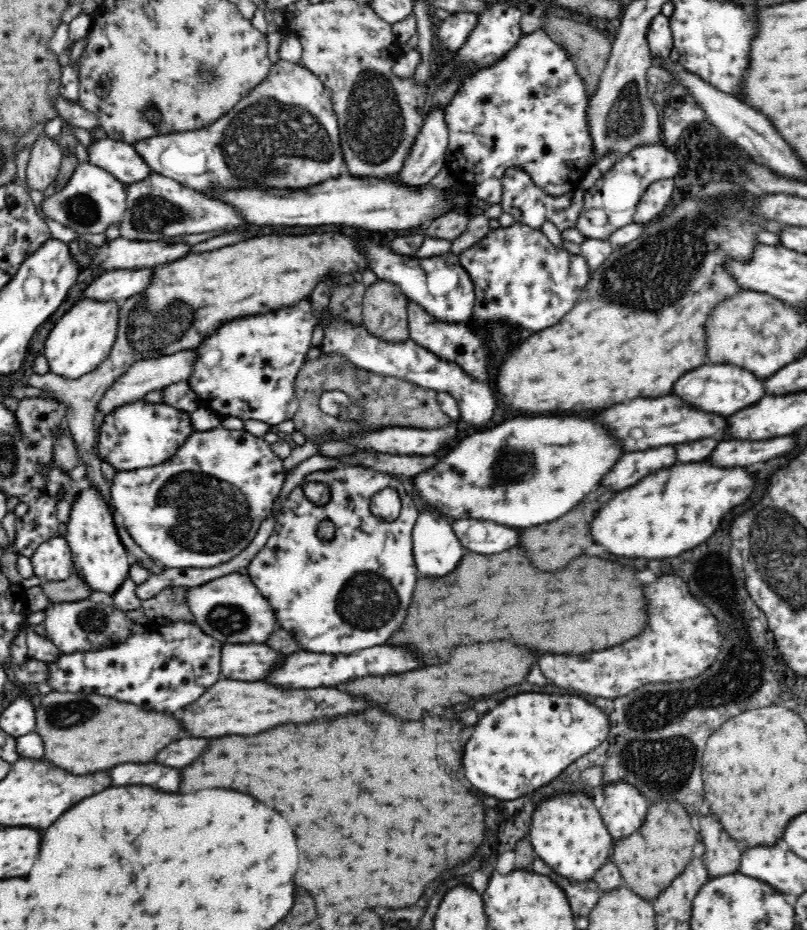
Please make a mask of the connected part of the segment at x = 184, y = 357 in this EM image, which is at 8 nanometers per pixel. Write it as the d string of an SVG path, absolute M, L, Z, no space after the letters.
M186 349L179 350L172 354L167 354L158 358L143 358L132 363L126 372L118 377L106 390L102 396L102 400L98 402L96 410L102 413L109 413L117 406L122 406L137 400L144 399L144 396L151 390L163 389L171 384L178 384L178 382L187 382L194 374L194 366L196 366L196 350Z

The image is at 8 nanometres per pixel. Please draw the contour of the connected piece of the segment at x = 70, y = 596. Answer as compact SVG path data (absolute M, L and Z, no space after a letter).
M75 574L61 581L43 581L39 587L46 596L49 605L62 602L76 602L88 598L91 590Z

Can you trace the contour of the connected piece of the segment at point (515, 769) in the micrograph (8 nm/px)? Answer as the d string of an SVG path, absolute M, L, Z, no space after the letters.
M534 692L504 700L476 724L474 736L466 744L462 760L466 778L498 800L516 800L550 784L610 734L608 714L578 696L546 694L544 710L538 710L538 700Z

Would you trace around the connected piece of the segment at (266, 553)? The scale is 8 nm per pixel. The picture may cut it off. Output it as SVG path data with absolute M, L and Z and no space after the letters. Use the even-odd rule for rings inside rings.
M364 465L318 470L308 474L305 480L325 484L329 490L329 501L316 505L302 487L294 488L276 517L267 543L250 562L248 575L258 591L268 599L268 604L272 605L280 624L290 630L306 650L350 654L354 650L384 644L404 624L412 602L418 580L412 532L422 510L416 509L414 499L402 481ZM384 488L395 490L401 500L398 518L390 522L375 517L370 508L372 496ZM322 519L336 524L336 536L332 542L322 542L316 536L316 527Z

